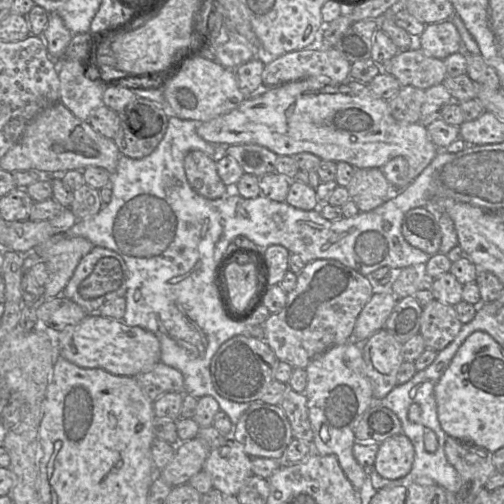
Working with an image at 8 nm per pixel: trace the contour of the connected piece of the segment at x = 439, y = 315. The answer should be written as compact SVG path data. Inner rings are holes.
M434 299L423 307L419 333L426 349L440 352L455 339L462 326L454 306Z

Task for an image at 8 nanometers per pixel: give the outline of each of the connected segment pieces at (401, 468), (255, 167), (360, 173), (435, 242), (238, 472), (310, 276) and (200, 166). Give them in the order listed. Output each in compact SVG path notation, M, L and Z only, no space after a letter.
M403 433L387 438L379 444L373 469L383 478L397 480L412 469L415 450Z
M237 144L225 147L225 154L233 157L244 173L262 177L275 172L278 155L258 144Z
M356 169L349 185L346 187L350 200L360 212L369 212L384 204L395 189L386 179L382 169Z
M424 207L411 209L402 222L405 240L415 248L433 256L439 253L442 232L437 218Z
M227 437L225 443L210 450L203 469L210 475L212 485L224 496L236 496L245 480L253 475L252 458L240 443Z
M319 259L306 263L297 275L295 288L287 294L285 306L264 322L263 340L279 361L306 369L315 357L351 340L356 320L373 294L366 276L338 260Z
M190 151L185 156L184 169L190 186L199 195L218 199L230 192L218 175L215 159L203 151Z

